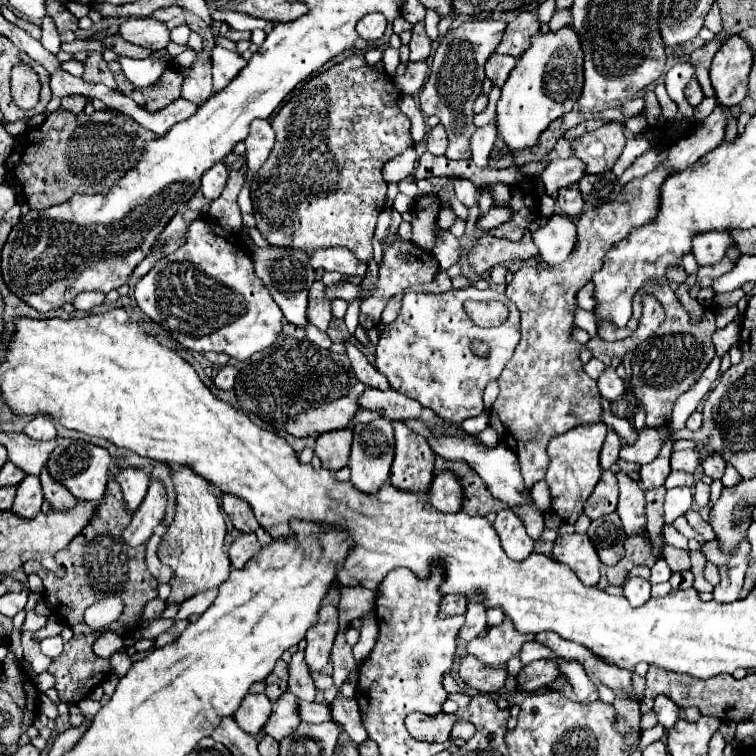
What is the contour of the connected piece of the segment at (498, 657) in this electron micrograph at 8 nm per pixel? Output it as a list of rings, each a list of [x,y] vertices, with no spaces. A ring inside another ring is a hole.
[[[504,617],[504,621],[498,627],[490,627],[486,637],[478,637],[470,641],[466,647],[470,655],[480,659],[480,663],[488,667],[496,667],[496,665],[508,663],[508,659],[512,657],[518,657],[526,641],[528,641],[528,635],[516,633],[512,621]]]

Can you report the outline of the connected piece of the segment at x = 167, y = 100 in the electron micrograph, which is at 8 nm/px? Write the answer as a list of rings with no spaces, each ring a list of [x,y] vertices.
[[[110,61],[108,67],[110,67],[110,71],[112,71],[112,75],[114,75],[116,83],[118,83],[118,89],[120,89],[124,95],[132,97],[138,105],[146,107],[148,111],[164,109],[166,105],[170,105],[172,101],[176,101],[176,99],[180,97],[180,85],[182,85],[182,81],[184,81],[184,75],[180,75],[180,71],[174,69],[174,67],[166,69],[166,71],[162,73],[162,77],[160,77],[154,85],[142,87],[142,89],[132,87],[132,83],[124,77],[122,67],[120,67],[118,61]]]

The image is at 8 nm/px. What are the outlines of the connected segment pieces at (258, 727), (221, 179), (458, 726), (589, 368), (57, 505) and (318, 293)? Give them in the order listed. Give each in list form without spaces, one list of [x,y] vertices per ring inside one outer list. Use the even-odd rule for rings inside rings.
[[[248,693],[248,697],[244,697],[240,709],[234,713],[234,719],[242,731],[258,737],[260,731],[264,729],[264,725],[268,723],[270,711],[272,711],[272,703],[266,695]]]
[[[220,161],[202,175],[202,187],[200,189],[202,189],[206,199],[214,201],[224,191],[226,181],[228,181],[228,167],[226,167],[224,161]]]
[[[458,719],[454,723],[454,729],[452,729],[452,737],[446,741],[446,745],[452,745],[456,739],[462,739],[462,741],[468,741],[472,735],[474,735],[476,727],[470,723],[470,721],[462,721]]]
[[[592,358],[583,369],[592,379],[597,380],[604,372],[605,366],[601,361]]]
[[[42,469],[40,481],[42,481],[44,497],[46,497],[46,501],[50,501],[50,505],[54,509],[70,509],[76,505],[76,499],[72,497],[72,493],[68,493],[68,489],[64,489],[64,485],[52,481],[52,475],[48,473],[48,469]]]
[[[314,281],[312,289],[308,291],[308,323],[320,331],[326,331],[330,317],[330,301],[324,297],[324,285],[322,281]]]

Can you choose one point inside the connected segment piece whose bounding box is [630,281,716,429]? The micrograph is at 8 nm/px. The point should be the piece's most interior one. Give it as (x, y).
(667, 364)

